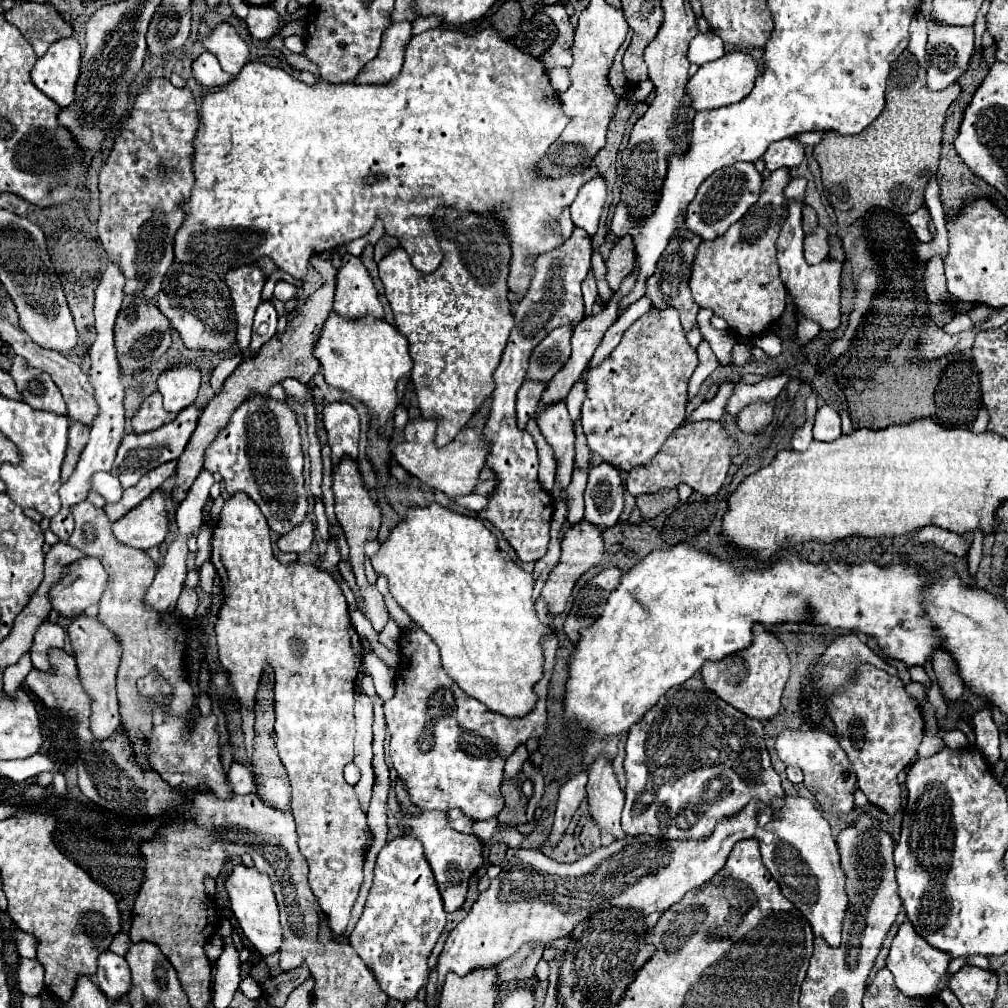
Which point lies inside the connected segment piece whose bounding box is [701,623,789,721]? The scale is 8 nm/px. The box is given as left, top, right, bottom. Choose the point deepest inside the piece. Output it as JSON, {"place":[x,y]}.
{"place":[752,679]}

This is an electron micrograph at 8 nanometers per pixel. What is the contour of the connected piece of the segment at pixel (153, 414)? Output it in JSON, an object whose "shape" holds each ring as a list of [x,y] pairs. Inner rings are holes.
{"shape":[[[155,391],[141,403],[137,413],[133,415],[133,429],[135,429],[135,433],[147,433],[147,431],[153,431],[153,429],[169,423],[173,417],[175,417],[175,413],[169,413],[163,409],[161,395]]]}

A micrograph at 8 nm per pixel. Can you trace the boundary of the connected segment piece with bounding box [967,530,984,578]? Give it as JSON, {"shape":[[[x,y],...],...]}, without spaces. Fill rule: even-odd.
{"shape":[[[976,530],[974,534],[973,543],[967,555],[969,572],[973,578],[975,578],[976,576],[976,573],[978,571],[978,565],[982,558],[983,541],[984,541],[984,535],[980,530]]]}

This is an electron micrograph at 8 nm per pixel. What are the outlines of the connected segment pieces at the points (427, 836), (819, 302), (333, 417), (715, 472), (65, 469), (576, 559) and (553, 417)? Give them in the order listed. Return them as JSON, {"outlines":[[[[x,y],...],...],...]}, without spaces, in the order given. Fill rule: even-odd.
{"outlines":[[[[403,811],[401,819],[399,819],[399,825],[403,827],[405,835],[411,835],[411,837],[415,837],[423,843],[425,857],[427,857],[431,869],[433,869],[435,881],[439,885],[439,891],[441,891],[441,897],[443,897],[443,903],[445,903],[445,911],[451,913],[451,911],[459,909],[465,901],[465,895],[467,895],[469,877],[483,863],[481,841],[475,835],[465,835],[465,833],[455,831],[449,823],[449,813],[447,811],[421,811],[419,815]]],[[[789,199],[787,201],[787,217],[781,227],[779,239],[777,239],[777,263],[781,269],[781,279],[785,287],[789,289],[797,309],[807,315],[809,319],[817,321],[825,331],[833,331],[839,327],[841,321],[841,287],[839,287],[839,277],[841,277],[841,263],[831,259],[823,261],[817,265],[817,271],[811,269],[811,265],[805,263],[803,257],[803,229],[801,229],[801,211],[803,211],[803,201]]],[[[331,403],[323,409],[323,423],[327,429],[327,443],[331,447],[333,467],[341,463],[343,457],[357,461],[357,441],[359,441],[359,415],[349,403]]],[[[685,423],[673,431],[673,435],[659,449],[655,459],[651,459],[651,463],[645,463],[643,467],[635,467],[629,471],[625,485],[633,497],[643,493],[655,493],[661,487],[677,487],[679,483],[687,483],[703,495],[715,495],[727,477],[733,455],[739,455],[739,445],[725,435],[721,423]]],[[[77,419],[69,421],[69,443],[67,443],[67,453],[63,459],[63,467],[61,467],[61,481],[65,483],[71,473],[75,471],[75,463],[79,461],[79,455],[85,447],[89,439],[89,427]]],[[[581,521],[581,523],[567,529],[567,533],[565,533],[565,537],[561,541],[559,565],[551,571],[551,575],[547,577],[545,587],[541,591],[541,597],[547,603],[547,611],[551,615],[557,615],[557,613],[561,613],[565,609],[565,603],[569,599],[569,593],[571,593],[573,585],[577,583],[577,579],[587,569],[591,569],[593,565],[597,565],[601,561],[601,555],[603,555],[603,539],[601,539],[601,531],[597,531],[595,525],[591,525],[587,521]]],[[[565,401],[543,405],[537,415],[537,425],[545,435],[547,443],[555,451],[557,477],[551,493],[559,499],[559,487],[567,487],[571,481],[573,457],[575,457],[575,433],[573,433],[573,425],[571,425],[571,417],[567,413]]]]}

